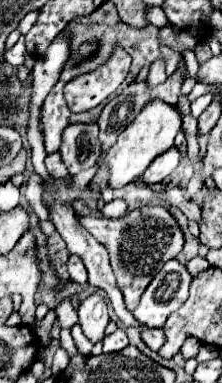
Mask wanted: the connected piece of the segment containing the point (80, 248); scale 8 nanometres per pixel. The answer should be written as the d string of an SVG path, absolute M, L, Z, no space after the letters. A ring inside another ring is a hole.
M93 166L91 170L87 170L87 172L81 172L81 174L75 174L73 178L69 178L69 186L67 186L67 188L47 188L45 180L41 180L41 188L43 188L43 196L41 196L41 200L43 200L45 208L49 210L49 220L55 224L57 232L59 232L59 234L63 236L63 240L67 242L67 250L69 250L71 254L77 254L77 256L83 258L83 262L85 262L85 266L87 266L87 272L89 272L89 280L87 280L87 282L89 282L91 286L103 290L103 292L107 294L107 298L111 300L111 306L113 306L117 318L119 318L125 326L141 328L139 322L133 318L133 314L125 308L123 294L121 294L121 290L117 288L117 282L115 282L113 270L111 270L111 266L109 266L107 250L105 250L99 242L95 242L95 240L93 240L93 238L81 228L81 224L77 222L77 218L75 218L75 214L73 214L73 202L79 200L79 192L81 192L83 188L87 188L87 184L89 184L89 180L91 180L93 176L95 176L95 166Z

